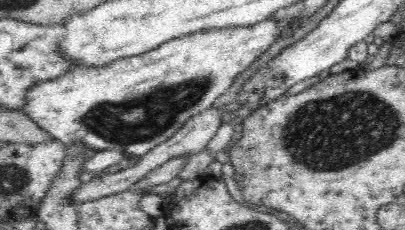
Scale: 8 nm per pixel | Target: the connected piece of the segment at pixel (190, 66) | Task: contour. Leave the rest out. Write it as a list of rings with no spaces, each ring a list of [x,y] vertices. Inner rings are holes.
[[[268,19],[251,27],[196,32],[142,54],[112,60],[102,68],[75,67],[65,75],[35,82],[25,96],[23,113],[66,146],[120,150],[128,157],[141,157],[178,132],[192,116],[213,106],[234,78],[290,25]]]

